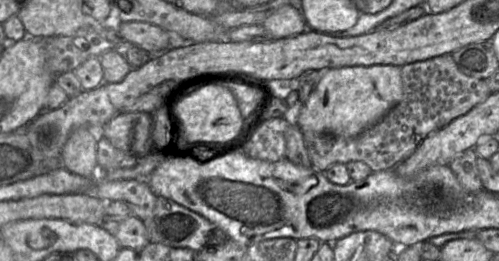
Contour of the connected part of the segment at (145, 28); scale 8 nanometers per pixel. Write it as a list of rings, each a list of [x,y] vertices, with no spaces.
[[[121,22],[117,31],[125,41],[142,47],[150,55],[157,55],[171,47],[171,34],[159,26],[145,22]]]

